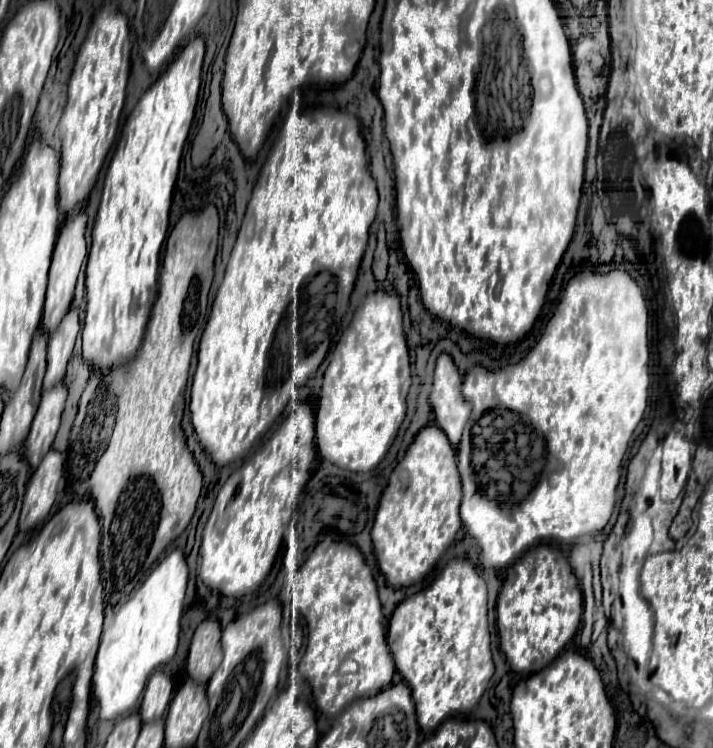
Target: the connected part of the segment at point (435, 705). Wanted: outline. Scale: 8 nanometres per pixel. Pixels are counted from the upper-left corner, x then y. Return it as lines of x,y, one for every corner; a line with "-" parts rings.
452,558
426,588
412,596
406,596
392,612
392,618
388,622
388,646
394,656
398,672
412,690
418,724
424,732
432,732
440,722
454,714
470,712
478,704
482,692
486,690
494,674
486,604
488,604
486,582
478,576
470,560

